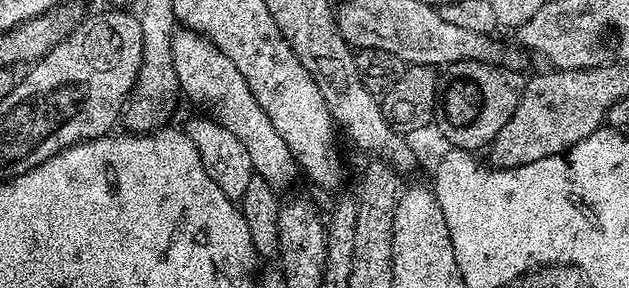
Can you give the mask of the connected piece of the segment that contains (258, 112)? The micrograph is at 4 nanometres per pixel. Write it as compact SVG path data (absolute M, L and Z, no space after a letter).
M177 30L172 36L170 53L174 73L183 90L188 90L196 99L216 99L215 118L223 127L230 129L230 133L243 136L244 122L247 119L264 119L262 105L254 101L250 85L246 85L246 77L238 73L238 65L234 65L234 61L230 61L230 57L226 57L226 53L222 53L222 49L214 46L209 39L205 39L197 31Z

